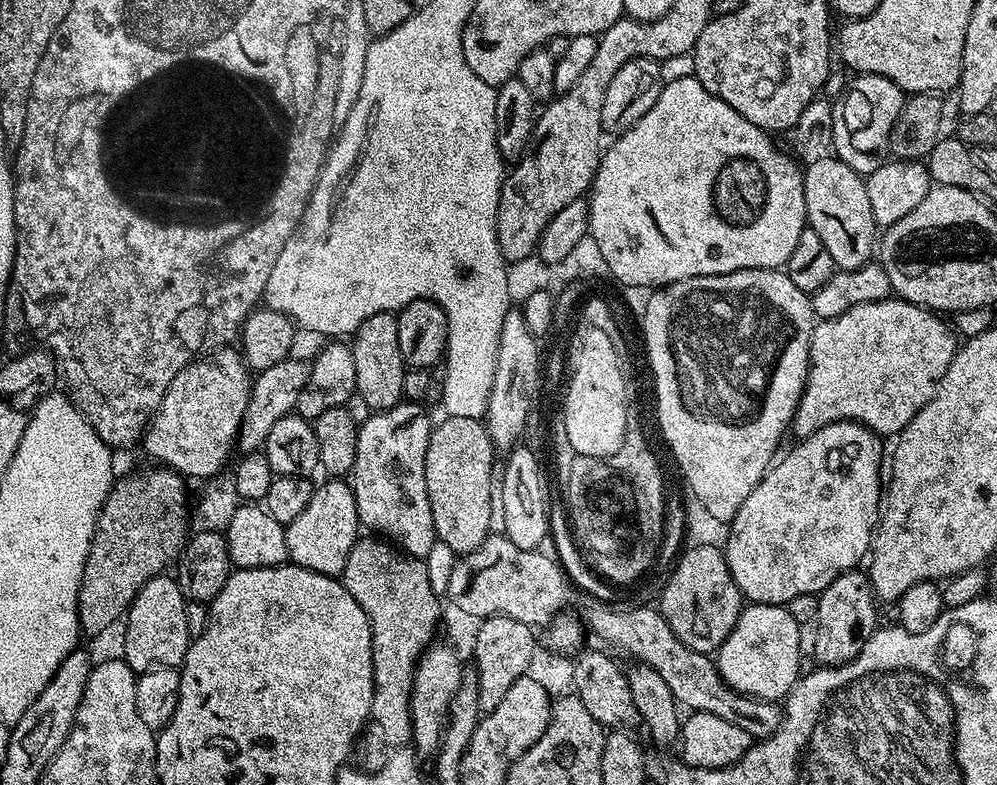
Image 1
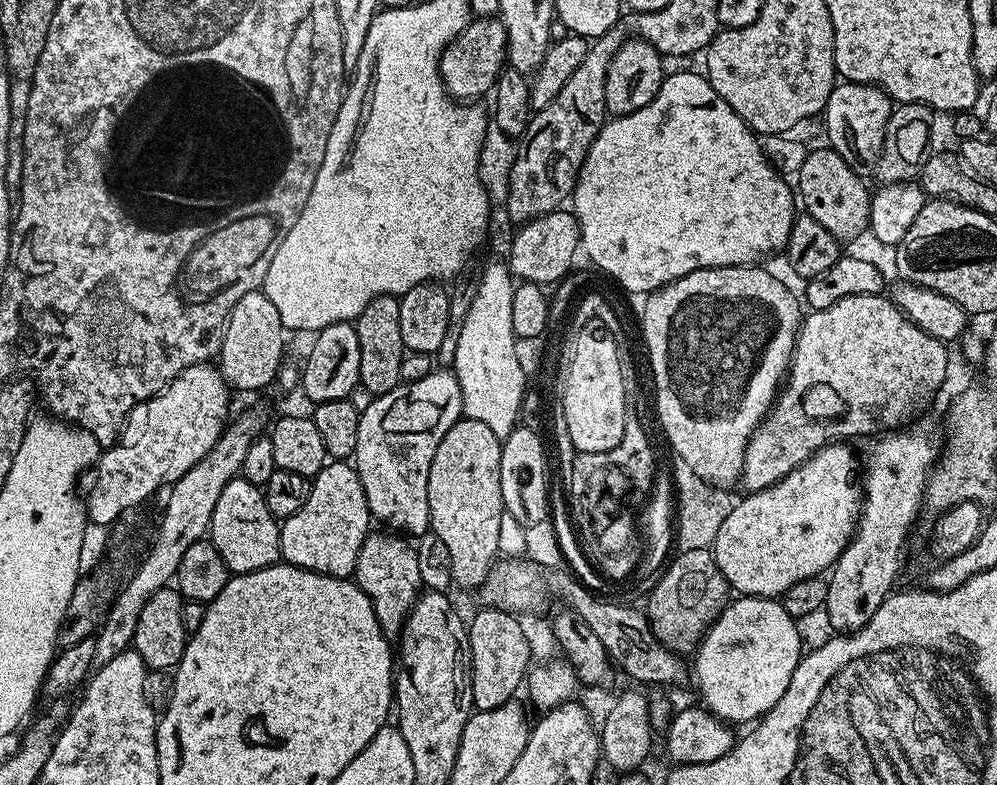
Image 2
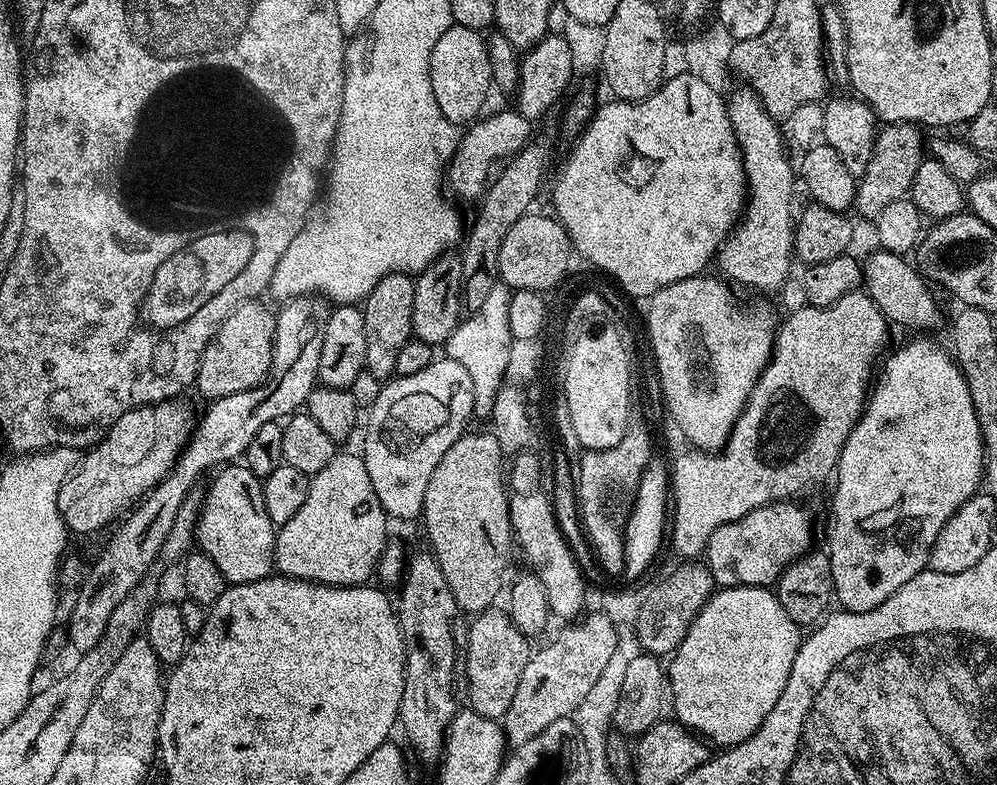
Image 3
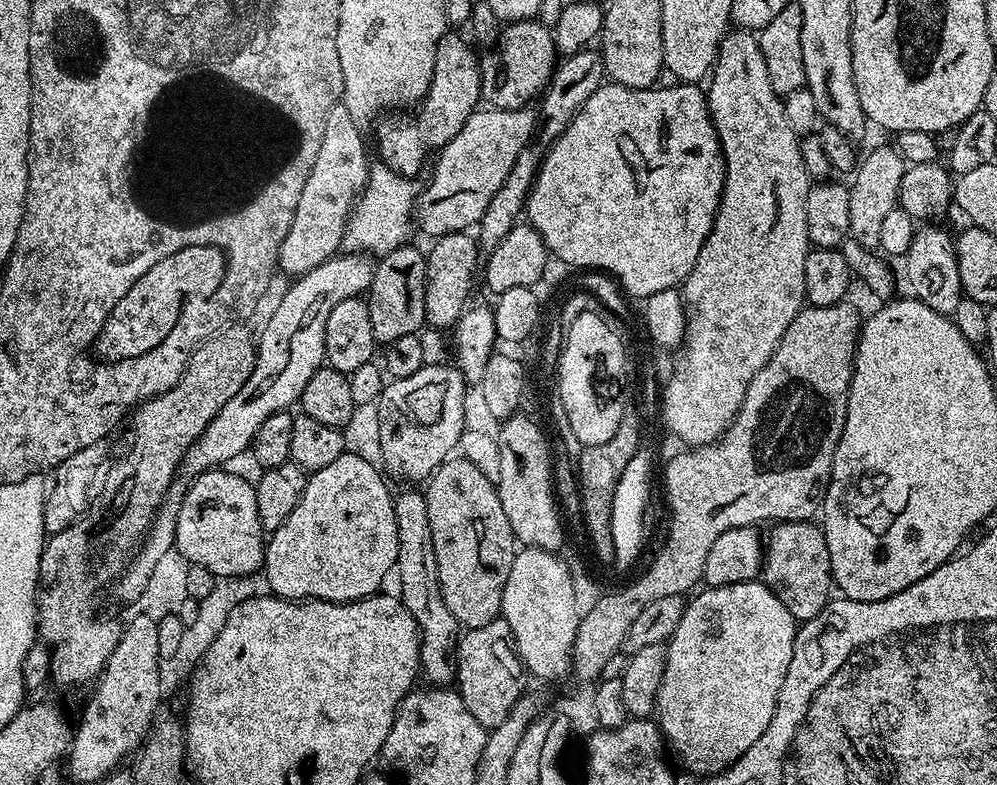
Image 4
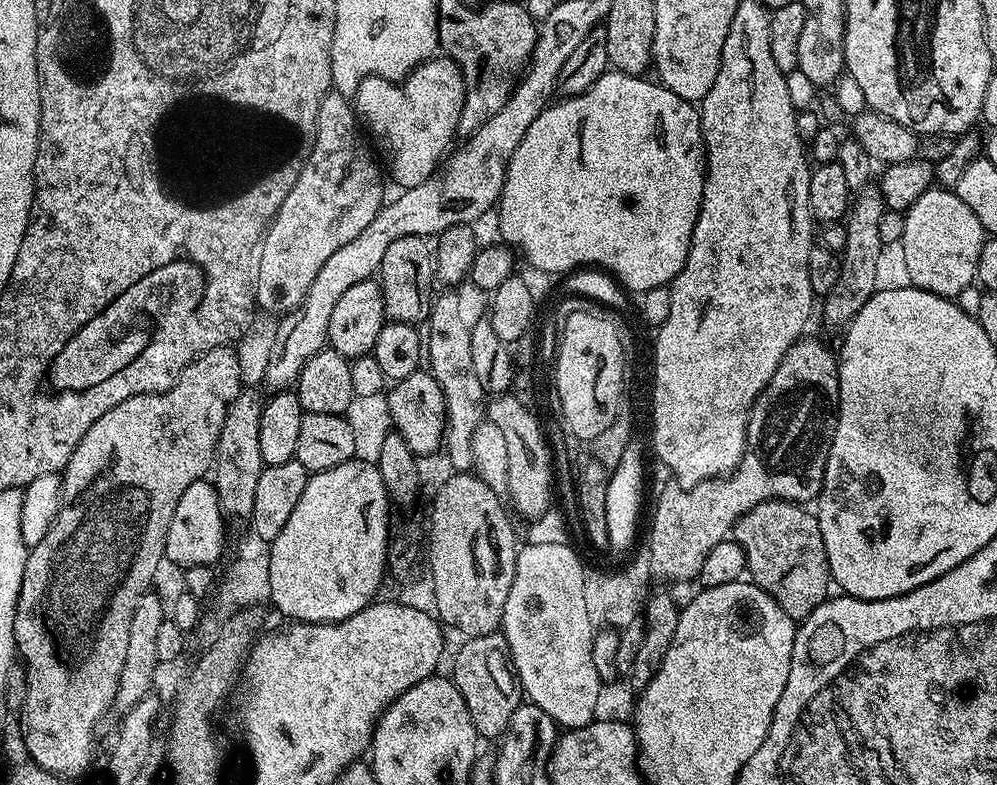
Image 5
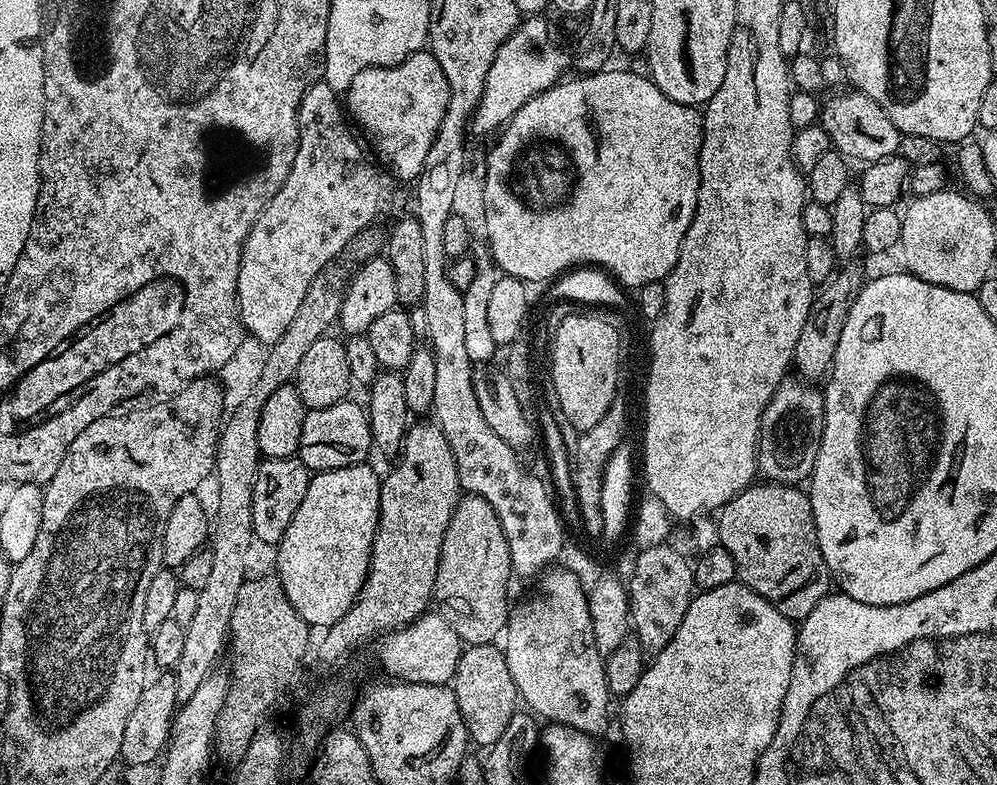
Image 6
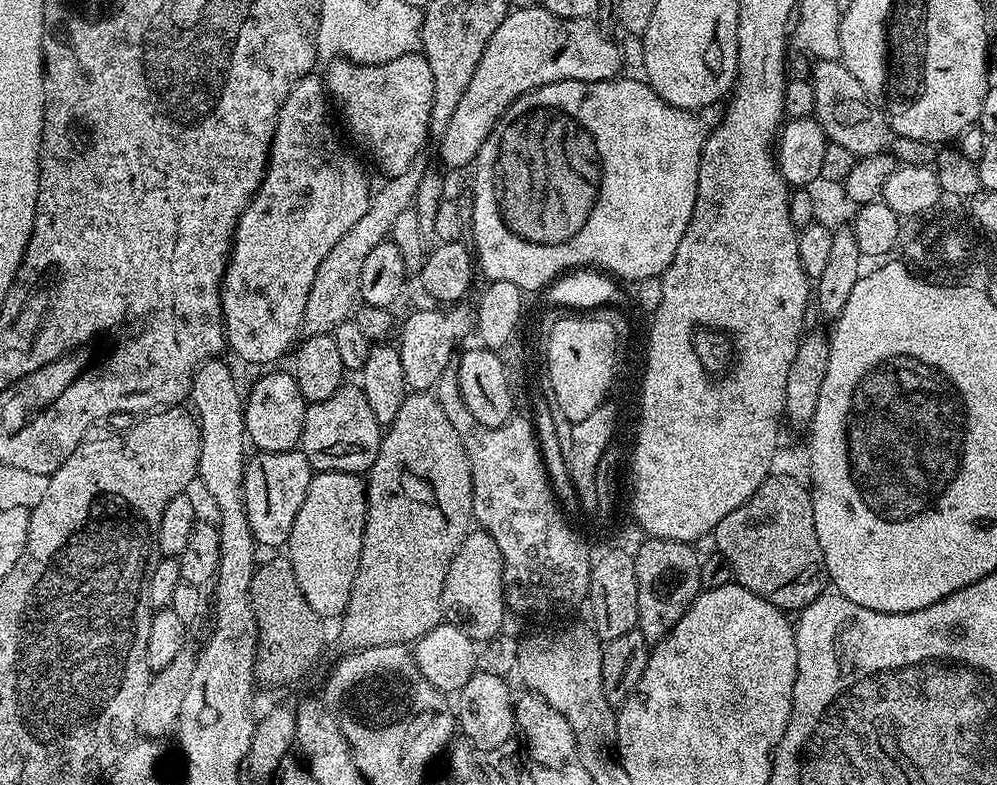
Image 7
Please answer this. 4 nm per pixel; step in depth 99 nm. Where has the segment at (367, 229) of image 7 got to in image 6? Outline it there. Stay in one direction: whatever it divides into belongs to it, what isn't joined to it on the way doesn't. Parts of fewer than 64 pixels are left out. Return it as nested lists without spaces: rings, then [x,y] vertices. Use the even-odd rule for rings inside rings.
[[[329,266],[316,276],[306,292],[306,297],[298,306],[298,311],[294,314],[294,319],[287,327],[286,333],[276,344],[269,347],[263,371],[253,391],[239,407],[227,415],[225,422],[221,425],[214,466],[218,502],[210,536],[210,551],[214,561],[210,566],[209,580],[198,592],[199,598],[193,621],[184,629],[185,647],[174,669],[179,705],[188,702],[209,673],[215,669],[217,665],[215,662],[223,646],[225,649],[228,642],[229,622],[233,617],[235,599],[238,598],[238,591],[247,579],[249,546],[254,538],[254,479],[257,477],[257,466],[260,465],[262,459],[258,446],[258,422],[261,421],[262,407],[271,394],[295,377],[298,364],[302,362],[306,351],[310,350],[311,343],[316,342],[331,329],[329,328],[331,325],[333,327],[337,323],[345,287],[346,278],[336,269],[336,266]]]

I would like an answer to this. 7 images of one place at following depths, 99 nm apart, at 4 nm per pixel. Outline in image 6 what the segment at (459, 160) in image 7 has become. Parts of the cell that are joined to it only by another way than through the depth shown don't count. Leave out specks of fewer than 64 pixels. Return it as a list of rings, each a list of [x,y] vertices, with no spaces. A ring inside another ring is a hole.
[[[538,15],[521,19],[514,34],[498,46],[498,54],[494,54],[494,62],[490,62],[490,70],[486,74],[482,98],[470,121],[471,135],[491,137],[499,133],[512,116],[530,102],[530,98],[560,83],[567,73],[564,71],[568,64],[570,68],[570,54],[568,58],[559,34],[552,29],[551,22],[544,19],[548,18]]]

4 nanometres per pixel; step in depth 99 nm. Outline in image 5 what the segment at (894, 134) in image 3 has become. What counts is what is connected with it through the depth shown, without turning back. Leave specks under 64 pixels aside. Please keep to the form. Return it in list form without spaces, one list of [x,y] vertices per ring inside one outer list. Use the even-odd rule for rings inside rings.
[[[868,186],[851,201],[845,223],[846,244],[839,253],[840,269],[838,282],[834,282],[834,290],[822,297],[824,304],[824,320],[830,327],[847,325],[853,316],[866,306],[866,302],[877,291],[876,275],[880,272],[880,255],[886,252],[882,242],[882,234],[878,234],[878,222],[882,222],[885,211],[884,199],[879,187]]]

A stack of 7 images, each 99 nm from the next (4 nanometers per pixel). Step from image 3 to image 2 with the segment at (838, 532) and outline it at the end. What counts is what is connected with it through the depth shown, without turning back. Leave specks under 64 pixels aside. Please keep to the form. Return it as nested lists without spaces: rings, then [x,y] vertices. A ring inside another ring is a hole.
[[[919,420],[876,438],[881,440],[873,439],[868,457],[863,457],[863,503],[856,531],[827,577],[828,593],[823,611],[828,612],[828,620],[837,633],[856,632],[866,626],[885,596],[897,587],[896,575],[904,564],[904,547],[908,544],[912,523],[924,504],[928,474],[942,447],[937,421],[935,424],[932,420]]]

